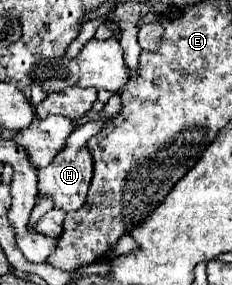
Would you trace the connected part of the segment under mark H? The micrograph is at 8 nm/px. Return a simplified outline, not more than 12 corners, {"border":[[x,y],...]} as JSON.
{"border":[[106,120],[86,122],[38,170],[38,190],[56,208],[84,206],[94,160],[86,142]]}

